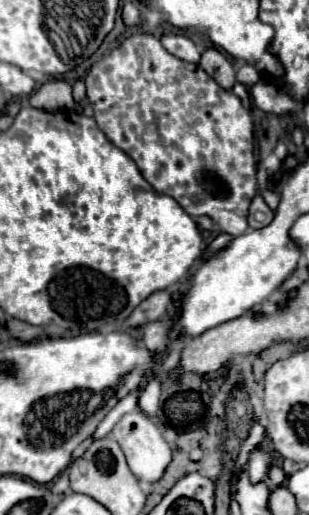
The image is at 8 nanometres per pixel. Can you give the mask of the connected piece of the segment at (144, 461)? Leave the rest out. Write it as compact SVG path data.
M134 411L134 413L126 413L112 429L112 437L120 443L128 467L130 471L144 483L156 483L162 479L166 467L172 461L172 447L166 443L166 439L162 437L162 433L158 431L158 427L152 423L152 419L142 413L142 411Z

